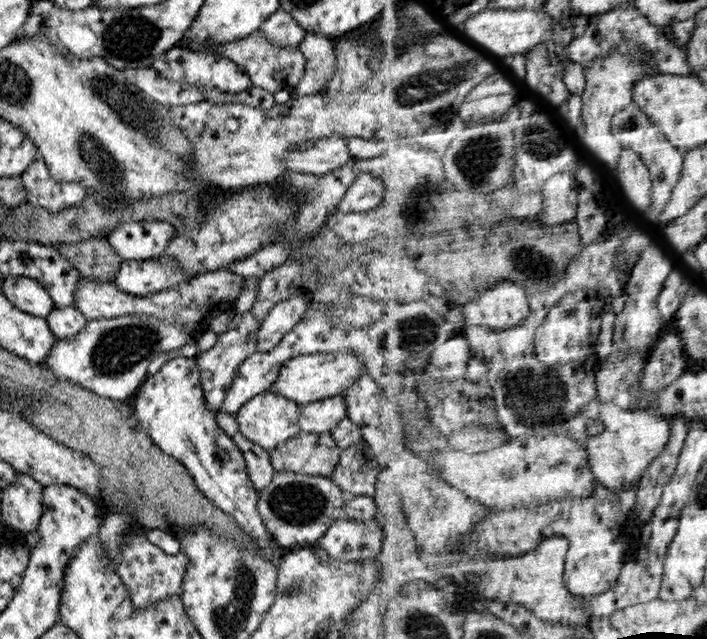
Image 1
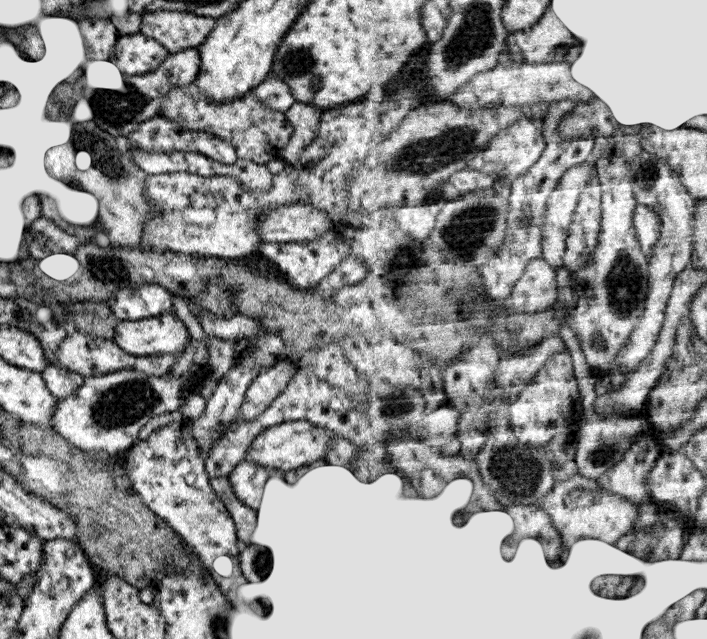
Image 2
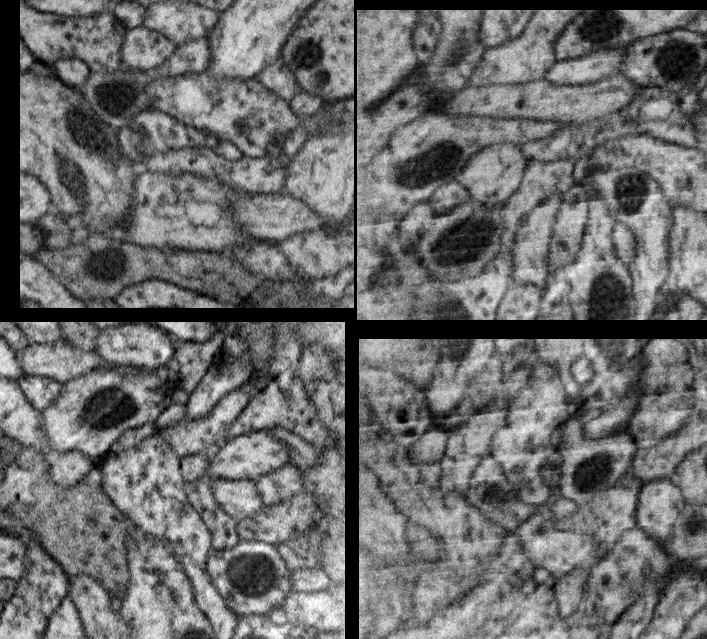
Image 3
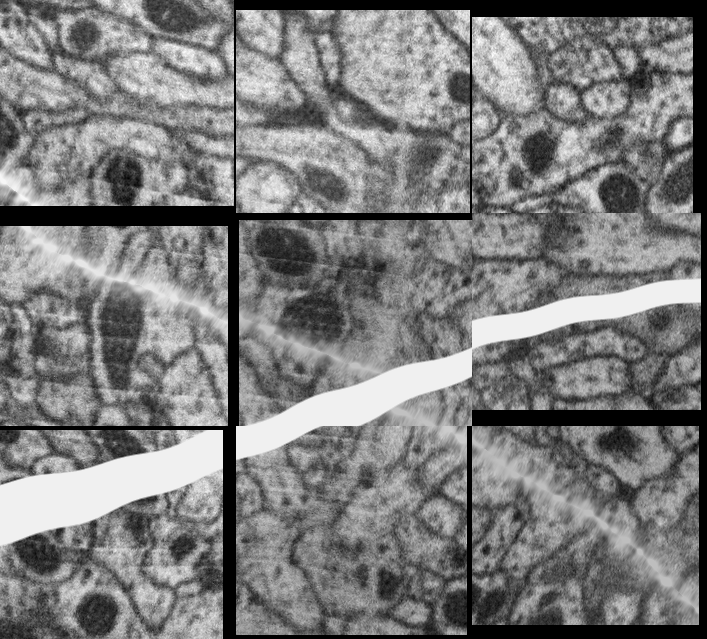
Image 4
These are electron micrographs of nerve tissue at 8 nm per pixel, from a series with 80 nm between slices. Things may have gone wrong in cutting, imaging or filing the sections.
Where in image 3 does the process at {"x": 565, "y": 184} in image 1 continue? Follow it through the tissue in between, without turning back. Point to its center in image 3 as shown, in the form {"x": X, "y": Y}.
{"x": 522, "y": 307}

